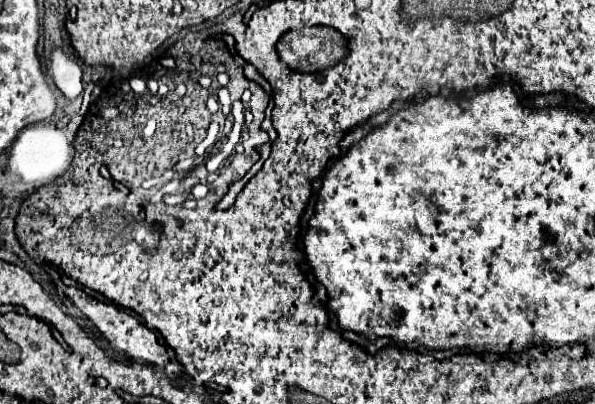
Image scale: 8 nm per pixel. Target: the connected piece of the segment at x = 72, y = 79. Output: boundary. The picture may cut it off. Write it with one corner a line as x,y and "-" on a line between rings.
53,49
51,55
51,75
57,89
65,95
67,101
73,101
81,95
81,67
69,59
61,49

